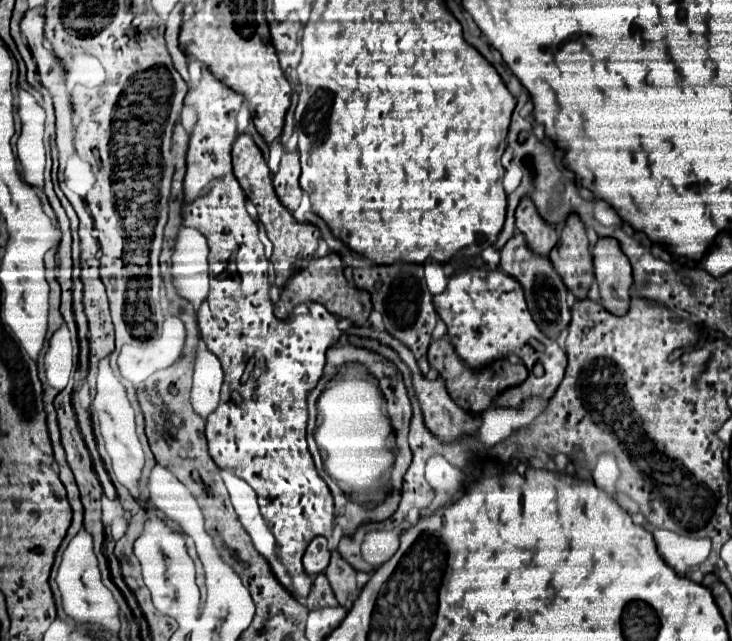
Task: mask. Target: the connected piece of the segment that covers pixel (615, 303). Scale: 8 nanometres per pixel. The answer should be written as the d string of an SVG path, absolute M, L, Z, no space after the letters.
M600 238L594 248L594 272L602 306L614 316L624 316L630 308L632 268L614 238Z

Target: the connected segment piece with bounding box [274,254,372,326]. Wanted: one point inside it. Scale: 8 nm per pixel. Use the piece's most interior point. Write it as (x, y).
(322, 282)

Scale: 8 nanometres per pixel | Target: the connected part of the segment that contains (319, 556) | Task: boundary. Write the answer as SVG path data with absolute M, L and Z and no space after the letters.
M318 536L306 548L306 554L304 554L304 570L310 576L316 576L316 574L322 574L326 570L328 562L330 562L330 552L326 548L326 538Z

